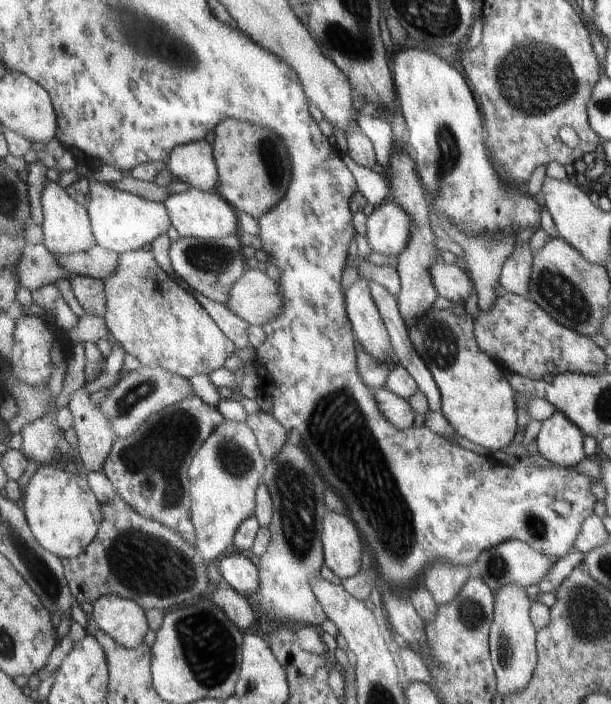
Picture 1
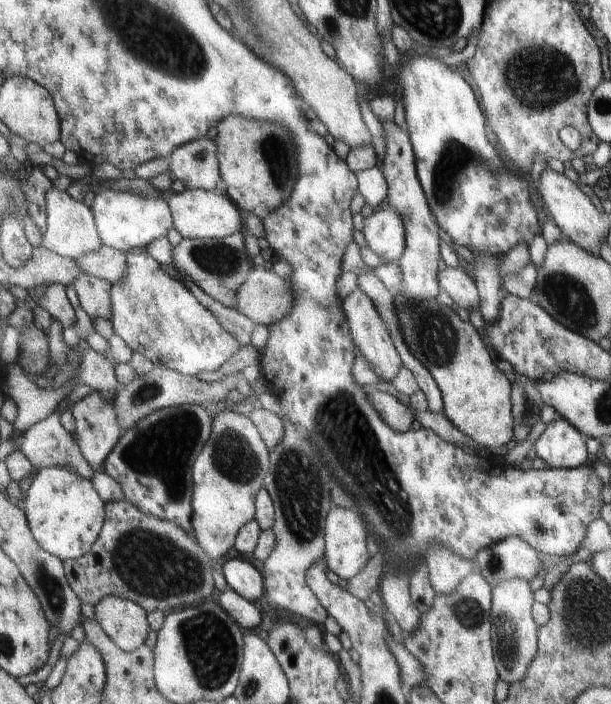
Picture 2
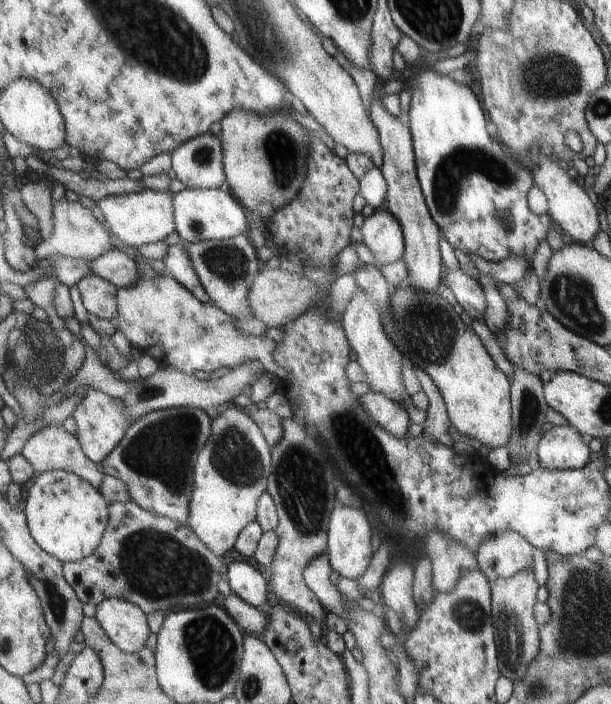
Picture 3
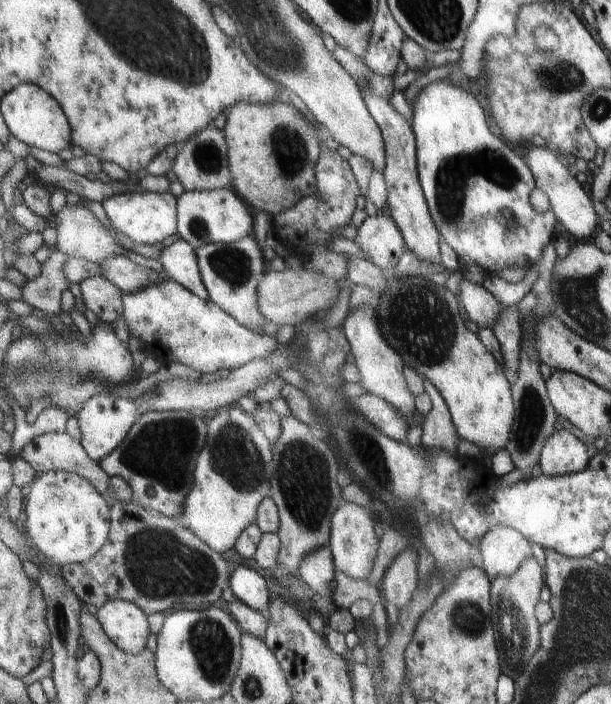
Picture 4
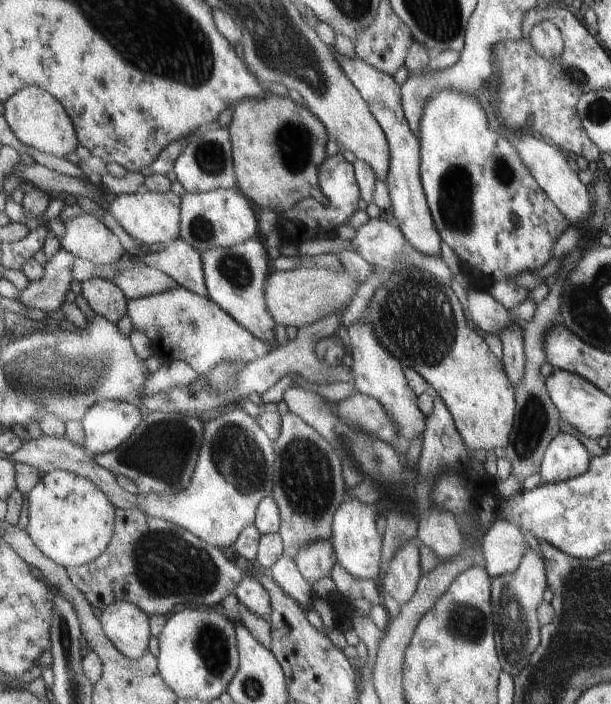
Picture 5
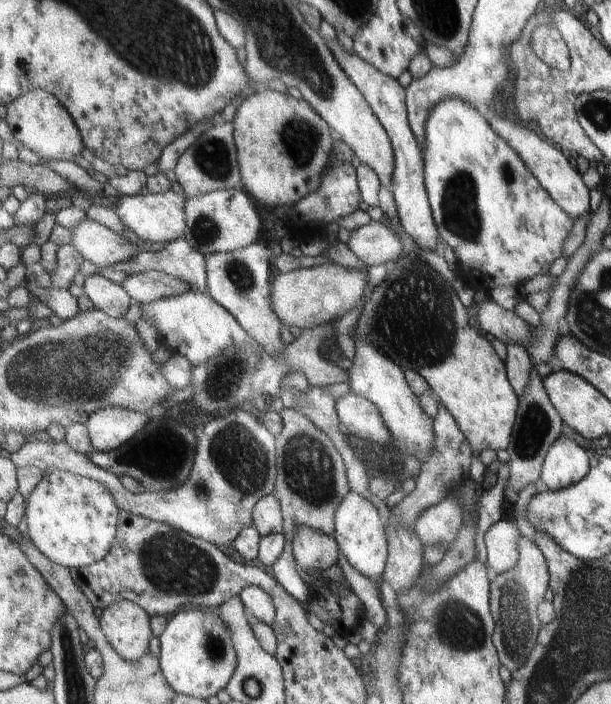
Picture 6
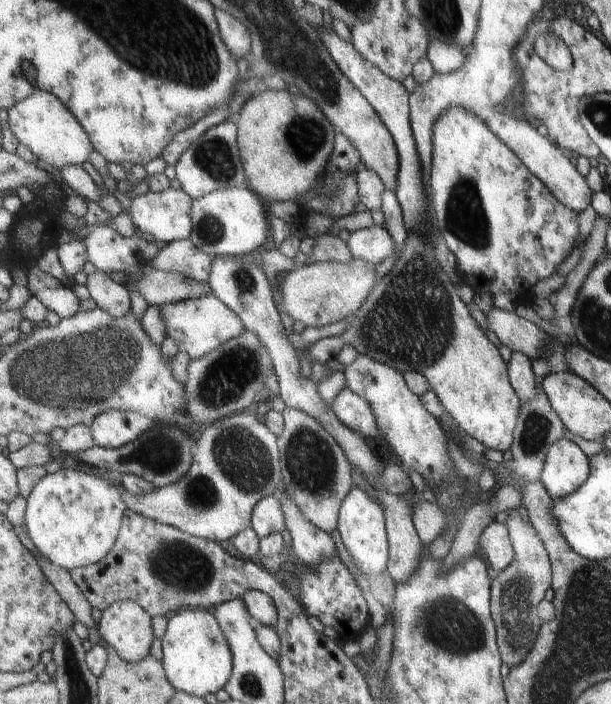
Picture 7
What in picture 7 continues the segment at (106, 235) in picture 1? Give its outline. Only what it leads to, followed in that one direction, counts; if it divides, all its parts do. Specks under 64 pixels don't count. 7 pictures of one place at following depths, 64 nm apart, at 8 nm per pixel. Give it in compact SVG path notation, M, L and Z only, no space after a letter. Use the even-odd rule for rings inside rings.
M169 187L163 192L149 190L144 195L131 196L131 205L125 212L131 217L137 233L151 234L157 242L167 245L180 240L190 240L193 234L193 198L182 188Z

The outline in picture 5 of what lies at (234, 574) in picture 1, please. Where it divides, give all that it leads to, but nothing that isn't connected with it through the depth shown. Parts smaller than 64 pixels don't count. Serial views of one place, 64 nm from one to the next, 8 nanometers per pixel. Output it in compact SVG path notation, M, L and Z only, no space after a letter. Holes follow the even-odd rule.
M245 574L241 582L237 584L235 593L240 602L255 612L257 616L268 621L273 619L274 610L269 591L261 584L261 580L257 580L257 576Z

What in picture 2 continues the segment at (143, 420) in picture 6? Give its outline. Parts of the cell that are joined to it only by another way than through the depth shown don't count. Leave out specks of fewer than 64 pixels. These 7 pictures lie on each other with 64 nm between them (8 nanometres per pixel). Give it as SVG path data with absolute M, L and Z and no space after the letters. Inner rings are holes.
M93 389L91 393L76 401L70 411L75 417L76 431L74 435L80 446L80 451L96 473L103 472L107 457L113 452L124 433L121 422L117 418L117 412L113 408L113 400L109 404L102 398L101 391Z

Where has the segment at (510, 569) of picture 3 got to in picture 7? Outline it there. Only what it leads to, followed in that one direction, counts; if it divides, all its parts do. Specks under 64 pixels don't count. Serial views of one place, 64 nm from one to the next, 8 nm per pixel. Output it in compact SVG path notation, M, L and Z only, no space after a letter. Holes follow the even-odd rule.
M499 518L484 531L480 540L480 548L495 572L501 572L512 565L515 552L512 550L509 536L508 527Z

